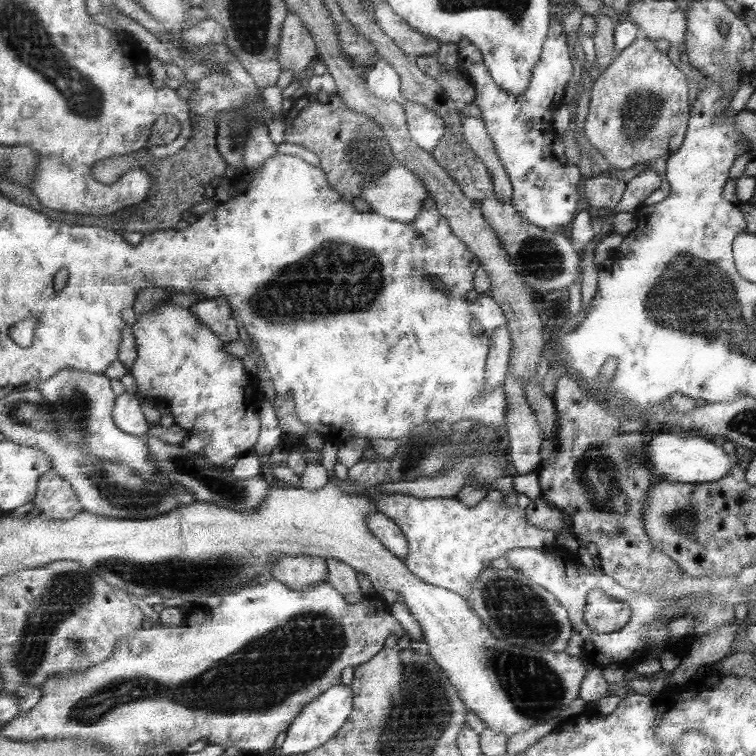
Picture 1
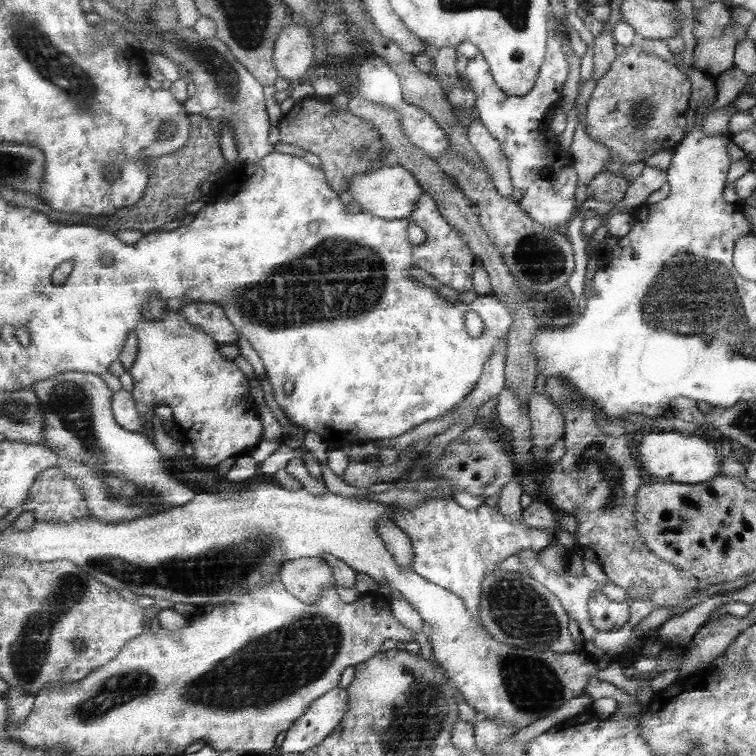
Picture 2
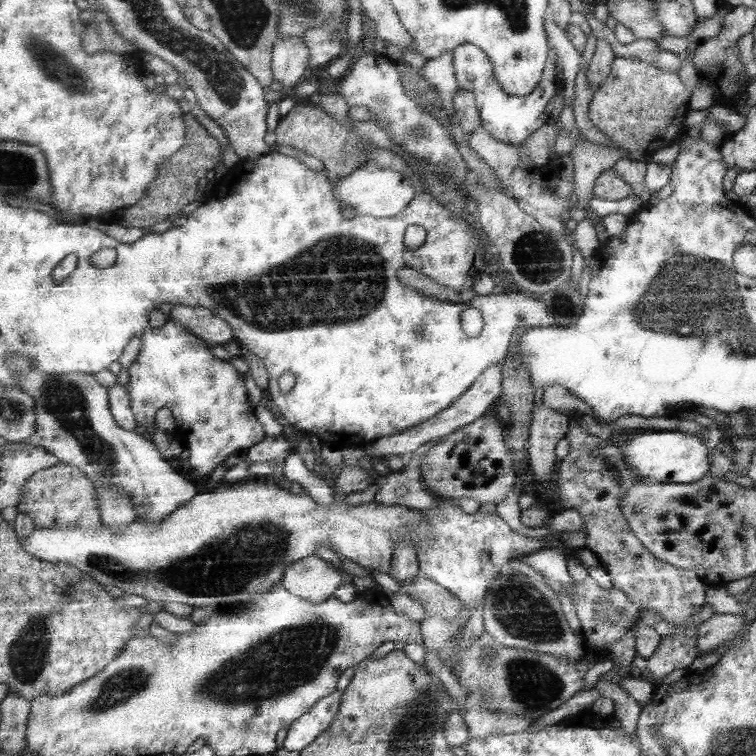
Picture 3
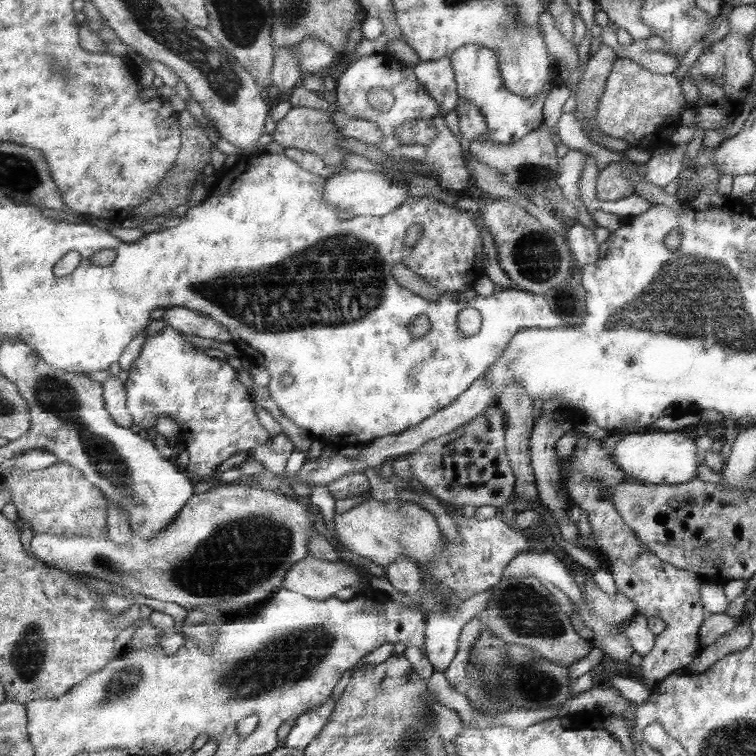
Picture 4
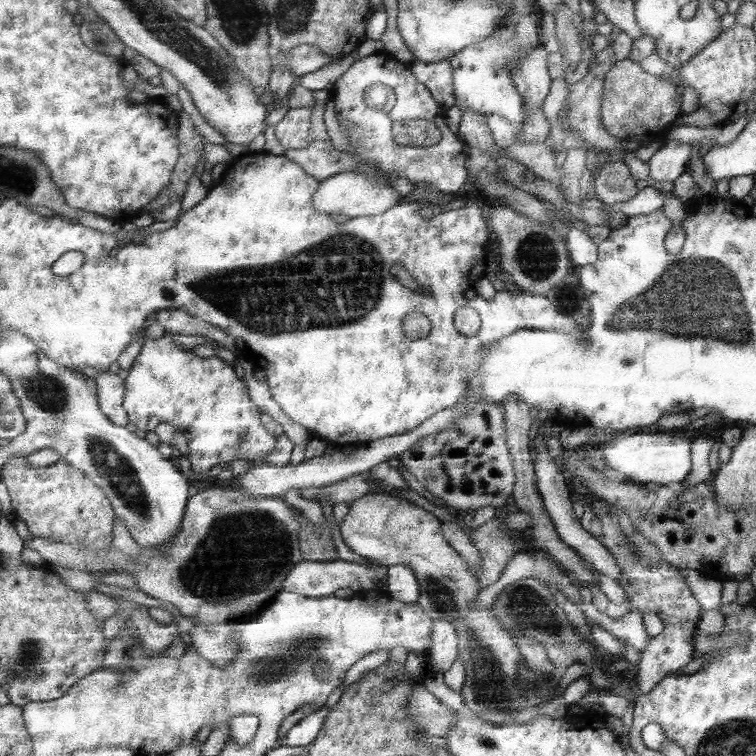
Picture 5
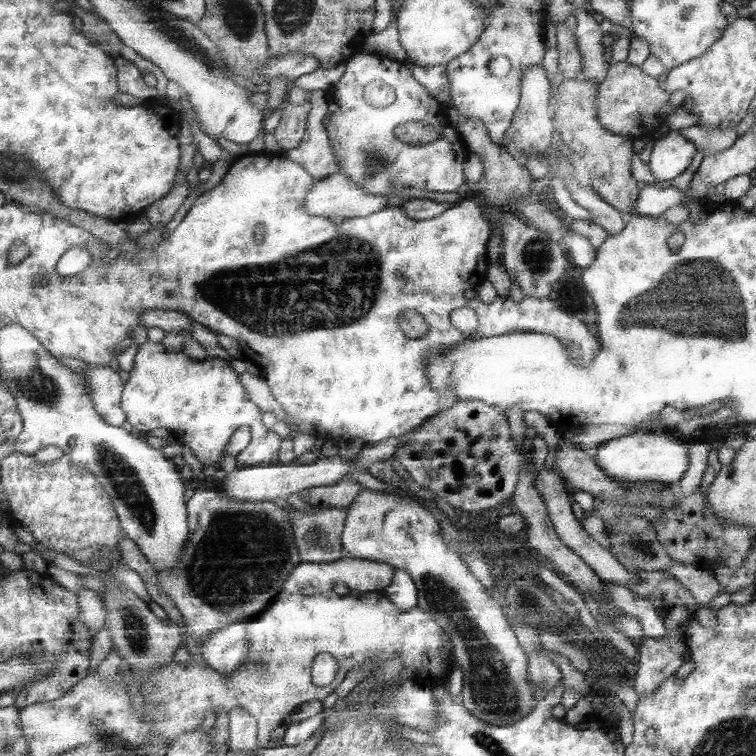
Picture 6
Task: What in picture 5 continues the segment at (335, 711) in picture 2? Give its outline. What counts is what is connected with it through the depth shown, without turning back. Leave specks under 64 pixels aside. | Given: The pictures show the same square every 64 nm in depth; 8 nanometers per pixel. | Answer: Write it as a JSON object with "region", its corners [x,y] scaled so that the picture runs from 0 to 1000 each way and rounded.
{"region":[[[427,934],[419,942],[414,942],[411,947],[401,950],[396,958],[390,958],[382,966],[382,971],[374,976],[374,984],[388,987],[388,989],[390,987],[411,987],[425,974],[425,966],[430,963],[435,944],[438,944],[438,937]]]}

